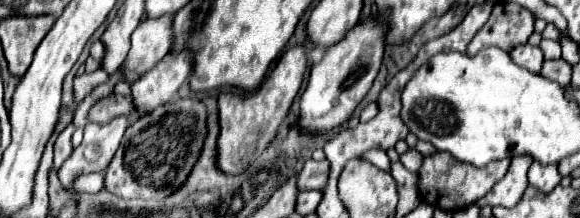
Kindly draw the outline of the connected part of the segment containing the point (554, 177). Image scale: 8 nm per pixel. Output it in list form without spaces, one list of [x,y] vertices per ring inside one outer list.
[[[533,162],[529,168],[529,184],[535,186],[541,192],[551,192],[561,182],[561,176],[557,172],[557,166],[539,166],[539,162]]]

